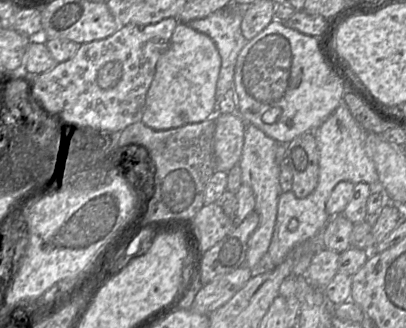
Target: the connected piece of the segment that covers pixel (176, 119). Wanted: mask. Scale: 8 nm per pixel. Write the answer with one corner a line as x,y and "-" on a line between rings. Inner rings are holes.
180,21
167,50
156,64
141,121
154,130
168,130
200,123
213,117
220,68
221,57
214,41

